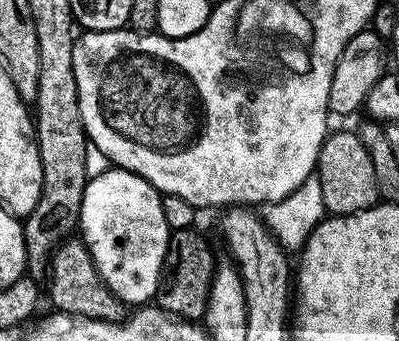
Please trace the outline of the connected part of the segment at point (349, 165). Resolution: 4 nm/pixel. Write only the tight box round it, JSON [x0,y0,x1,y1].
[317,130,381,216]

